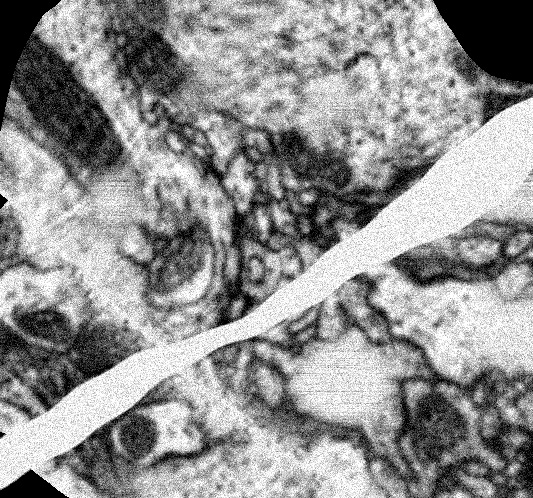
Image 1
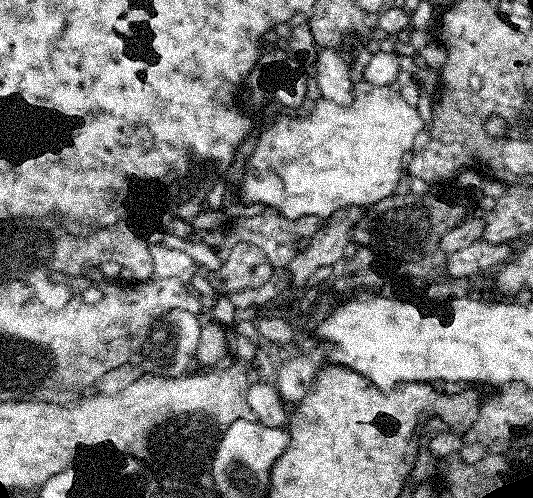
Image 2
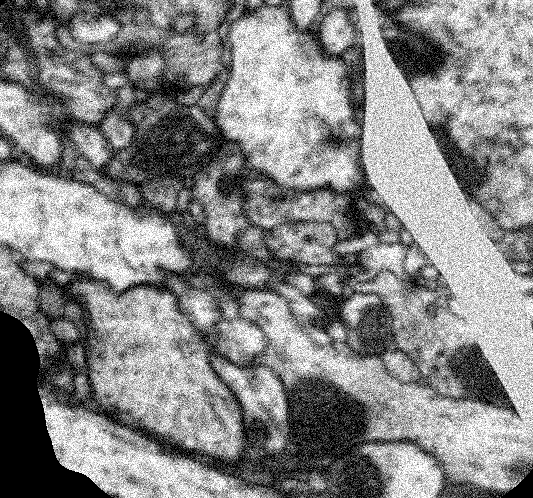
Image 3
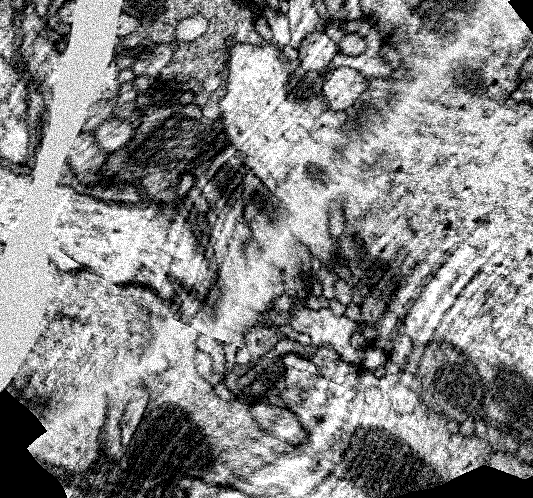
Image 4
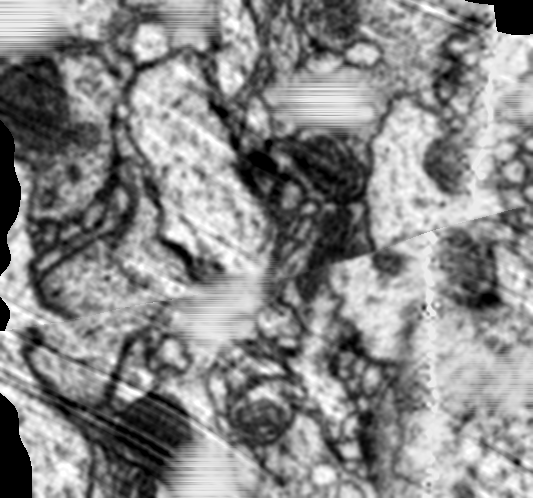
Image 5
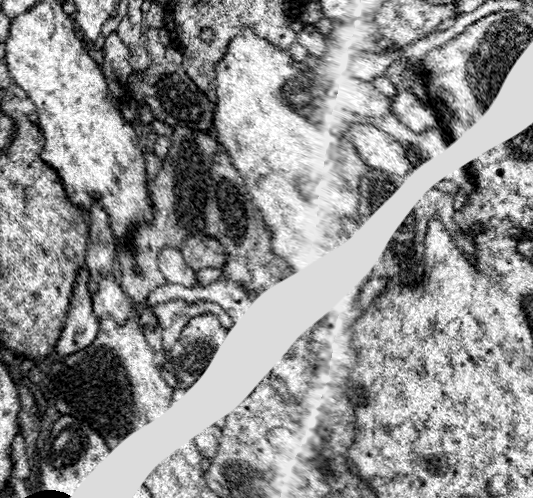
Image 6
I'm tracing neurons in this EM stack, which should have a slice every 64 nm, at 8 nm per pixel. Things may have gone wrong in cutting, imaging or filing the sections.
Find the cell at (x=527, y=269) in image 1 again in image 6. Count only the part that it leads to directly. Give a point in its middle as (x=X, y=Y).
(x=356, y=96)

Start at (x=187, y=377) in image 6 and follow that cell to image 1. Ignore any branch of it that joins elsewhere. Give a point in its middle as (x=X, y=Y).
(x=179, y=274)

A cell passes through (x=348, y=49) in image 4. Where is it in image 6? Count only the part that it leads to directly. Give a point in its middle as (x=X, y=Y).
(x=408, y=110)

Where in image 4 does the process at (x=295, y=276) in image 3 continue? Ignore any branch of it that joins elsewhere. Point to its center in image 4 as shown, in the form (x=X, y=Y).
(x=259, y=340)

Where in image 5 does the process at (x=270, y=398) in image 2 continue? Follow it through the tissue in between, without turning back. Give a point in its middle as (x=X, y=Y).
(x=170, y=353)

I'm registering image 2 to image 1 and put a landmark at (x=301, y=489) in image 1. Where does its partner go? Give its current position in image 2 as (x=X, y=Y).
(x=365, y=382)

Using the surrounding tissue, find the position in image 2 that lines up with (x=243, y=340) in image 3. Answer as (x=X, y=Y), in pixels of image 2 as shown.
(x=258, y=399)

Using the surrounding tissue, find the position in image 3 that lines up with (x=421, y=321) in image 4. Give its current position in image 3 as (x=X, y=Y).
(x=513, y=214)

